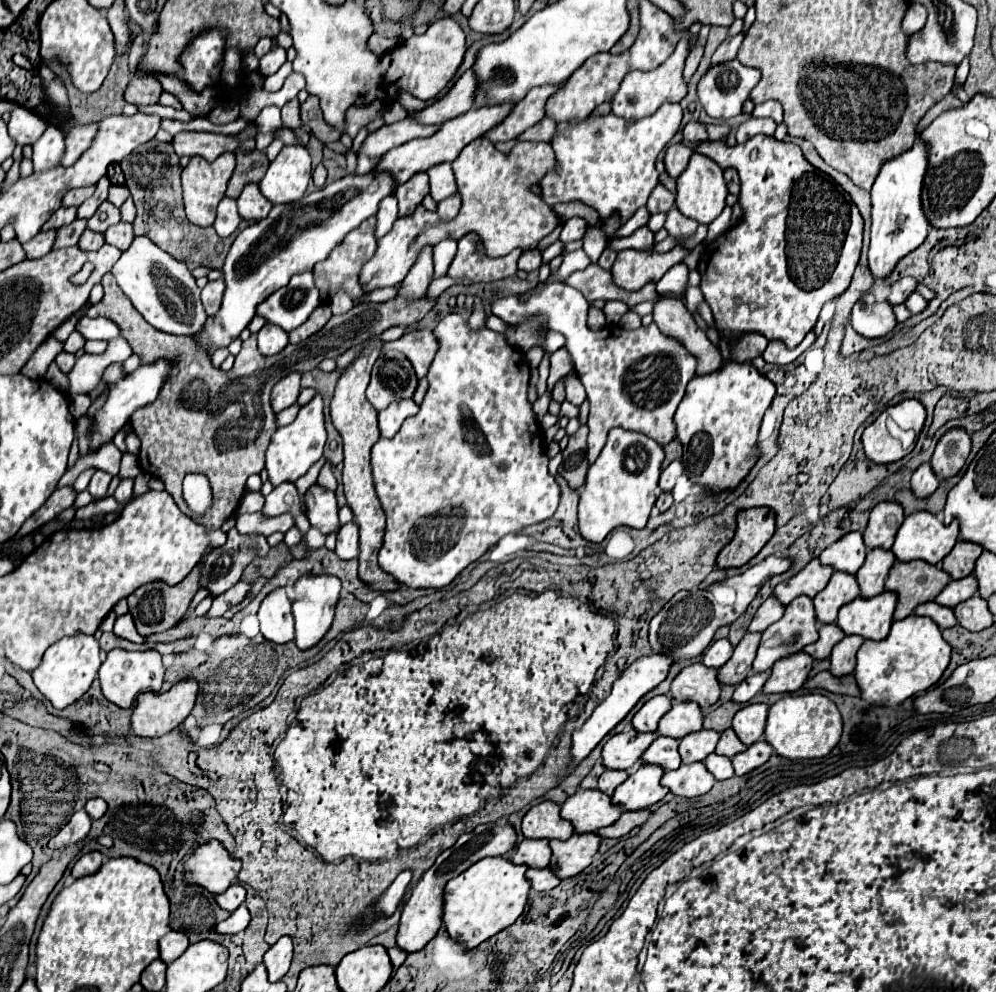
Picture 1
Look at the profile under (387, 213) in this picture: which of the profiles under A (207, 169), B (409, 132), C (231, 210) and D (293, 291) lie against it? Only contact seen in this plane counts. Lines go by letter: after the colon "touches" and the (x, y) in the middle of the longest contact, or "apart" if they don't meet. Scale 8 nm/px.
A: apart
B: apart
C: apart
D: apart

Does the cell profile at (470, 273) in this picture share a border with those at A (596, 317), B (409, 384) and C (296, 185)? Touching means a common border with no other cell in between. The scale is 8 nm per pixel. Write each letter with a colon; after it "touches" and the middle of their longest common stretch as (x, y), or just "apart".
A: apart
B: apart
C: apart

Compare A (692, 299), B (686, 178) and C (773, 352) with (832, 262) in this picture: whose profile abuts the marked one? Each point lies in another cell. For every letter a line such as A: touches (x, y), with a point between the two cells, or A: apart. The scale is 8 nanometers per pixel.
A: touches (702, 293)
B: touches (710, 157)
C: touches (786, 346)

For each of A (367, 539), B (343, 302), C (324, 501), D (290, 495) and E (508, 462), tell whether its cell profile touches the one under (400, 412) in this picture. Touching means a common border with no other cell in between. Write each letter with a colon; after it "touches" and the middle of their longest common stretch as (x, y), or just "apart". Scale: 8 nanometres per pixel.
A: touches (378, 424)
B: apart
C: apart
D: apart
E: touches (401, 425)

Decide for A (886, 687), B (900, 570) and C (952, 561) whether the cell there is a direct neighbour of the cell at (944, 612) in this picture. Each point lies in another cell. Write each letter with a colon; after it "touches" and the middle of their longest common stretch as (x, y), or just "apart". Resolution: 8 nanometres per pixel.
A: touches (929, 618)
B: touches (921, 603)
C: apart

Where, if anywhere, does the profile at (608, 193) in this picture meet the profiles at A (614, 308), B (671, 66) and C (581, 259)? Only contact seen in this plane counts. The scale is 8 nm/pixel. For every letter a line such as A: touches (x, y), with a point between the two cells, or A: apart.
A: apart
B: touches (643, 117)
C: apart

